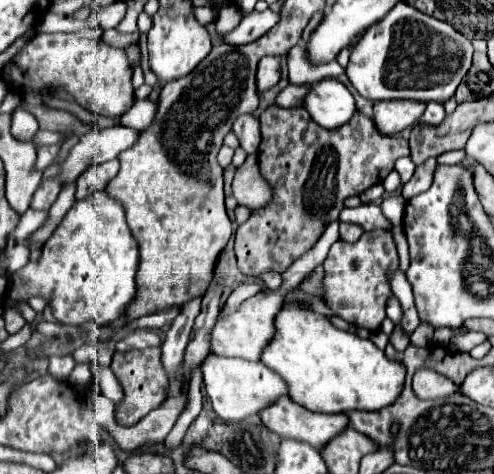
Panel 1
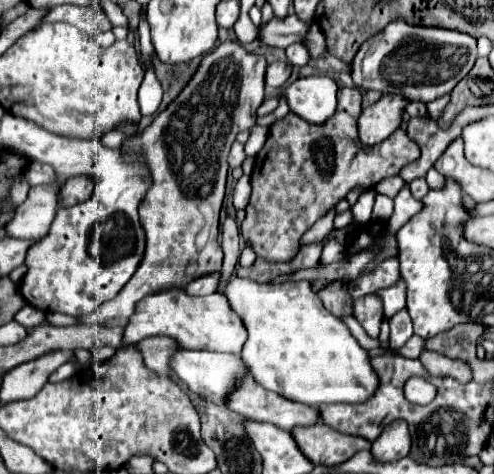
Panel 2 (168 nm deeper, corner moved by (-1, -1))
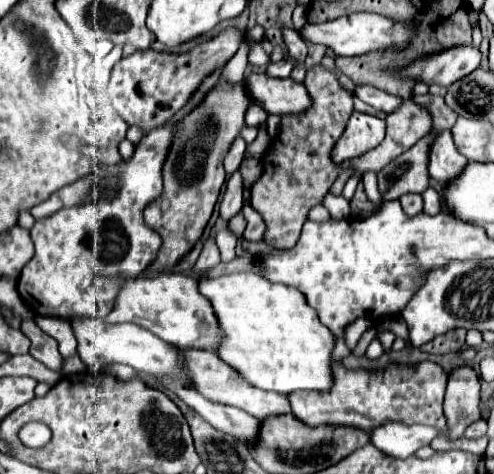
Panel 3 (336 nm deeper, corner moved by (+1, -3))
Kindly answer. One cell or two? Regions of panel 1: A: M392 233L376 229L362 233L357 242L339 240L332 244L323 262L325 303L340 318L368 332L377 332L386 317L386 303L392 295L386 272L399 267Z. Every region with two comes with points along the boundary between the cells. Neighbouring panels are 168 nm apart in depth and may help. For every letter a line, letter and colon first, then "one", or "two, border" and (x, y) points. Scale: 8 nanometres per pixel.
A: one

